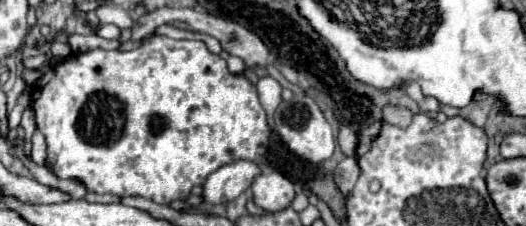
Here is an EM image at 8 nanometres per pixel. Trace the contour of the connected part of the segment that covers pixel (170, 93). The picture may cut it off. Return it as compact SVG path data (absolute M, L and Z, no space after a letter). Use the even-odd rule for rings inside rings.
M153 36L149 42L141 44L137 50L121 52L121 50L87 50L79 54L71 54L65 60L59 60L55 66L51 66L49 72L45 72L31 88L31 108L37 118L37 128L43 132L47 140L47 166L53 174L59 178L75 178L85 184L87 190L97 194L117 194L117 196L143 196L157 204L169 204L177 198L187 198L191 194L193 186L199 186L207 180L211 172L217 168L231 164L235 160L253 160L263 162L269 146L269 126L267 126L267 114L257 98L257 88L245 80L241 74L231 74L227 70L227 62L211 54L201 40L173 40L167 36Z

